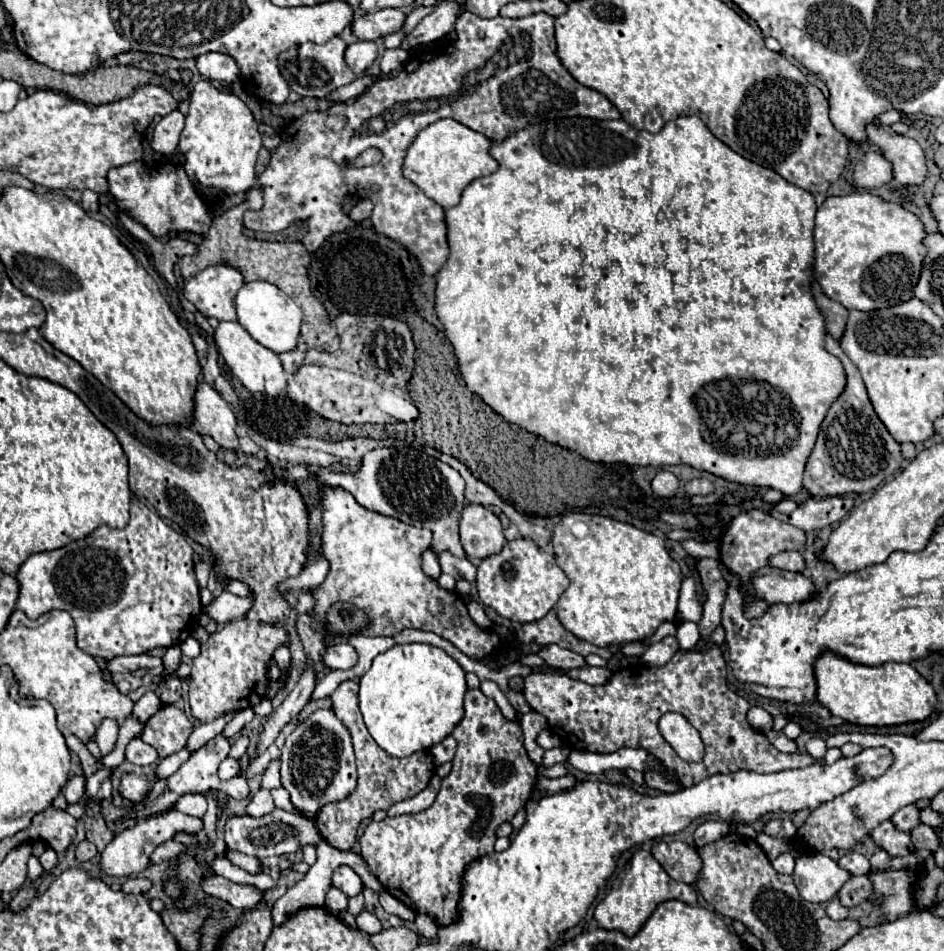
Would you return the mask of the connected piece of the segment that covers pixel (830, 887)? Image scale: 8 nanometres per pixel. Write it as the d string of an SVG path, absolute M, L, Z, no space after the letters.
M821 852L795 860L793 880L807 902L829 902L849 878L851 874L847 870L839 868L835 860Z

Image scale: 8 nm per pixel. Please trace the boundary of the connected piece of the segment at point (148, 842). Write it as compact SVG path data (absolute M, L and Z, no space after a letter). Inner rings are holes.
M177 810L163 812L163 814L159 814L155 818L149 818L149 820L137 820L135 826L125 828L121 834L117 834L111 840L111 844L107 844L107 848L101 852L101 860L99 860L101 872L107 874L107 876L115 876L115 878L137 874L137 872L145 870L149 866L151 852L161 842L171 840L175 832L201 832L201 830L203 830L203 820L201 818L193 818L193 816L181 814Z

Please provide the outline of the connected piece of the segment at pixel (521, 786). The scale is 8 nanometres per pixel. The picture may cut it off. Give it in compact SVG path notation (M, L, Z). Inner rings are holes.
M467 690L465 694L465 716L455 726L453 738L457 740L457 754L453 758L453 770L443 778L441 790L427 810L419 814L403 814L385 818L381 822L371 820L365 828L359 844L361 856L369 864L369 870L379 878L383 888L391 892L399 902L417 914L431 916L437 924L453 924L459 916L457 904L461 896L463 872L479 856L493 854L497 840L495 830L499 824L509 822L533 796L537 784L537 764L531 762L523 748L523 732L517 720L507 720L497 708L493 698L487 698L481 690Z

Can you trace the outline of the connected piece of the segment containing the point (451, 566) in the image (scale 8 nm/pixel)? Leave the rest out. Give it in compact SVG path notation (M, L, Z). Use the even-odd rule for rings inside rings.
M443 552L439 554L439 562L441 562L441 570L451 574L455 580L461 580L461 578L469 582L475 580L475 566L467 558L455 558L449 552Z

